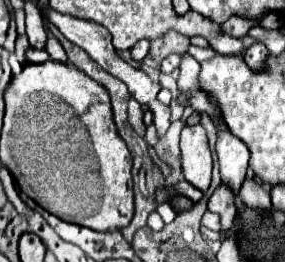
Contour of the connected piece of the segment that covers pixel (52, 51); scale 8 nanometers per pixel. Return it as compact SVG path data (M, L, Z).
M43 19L44 27L47 31L48 39L47 39L47 47L45 47L45 51L49 53L49 57L53 59L53 61L59 61L59 63L67 63L67 57L65 57L65 51L63 51L63 47L61 47L61 43L53 37L52 33L49 31L49 22L47 19Z

